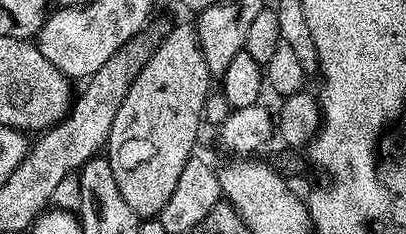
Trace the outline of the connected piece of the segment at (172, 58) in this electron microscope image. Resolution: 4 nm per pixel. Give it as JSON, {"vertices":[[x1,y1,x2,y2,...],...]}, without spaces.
{"vertices":[[193,23,178,24,155,46,154,52,152,48,136,78,130,83,128,94,124,94,124,102,120,102,116,118,112,118,108,159,116,186,120,186,120,195,139,218,157,218,162,213,172,190,176,190,176,182,184,166,195,155,194,143,198,140,200,114,204,112,205,100,212,92,210,80,212,74,198,45,197,27]]}

